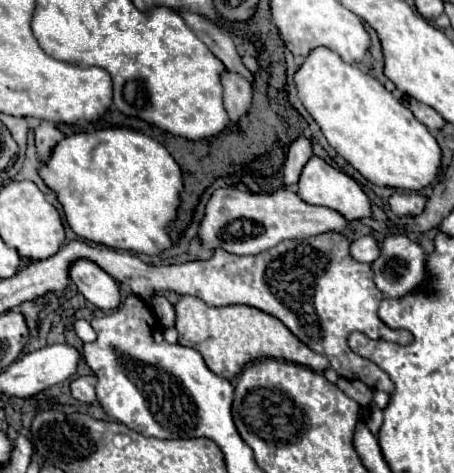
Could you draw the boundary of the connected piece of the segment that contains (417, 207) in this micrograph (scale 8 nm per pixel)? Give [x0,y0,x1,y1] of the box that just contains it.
[389,193,427,215]

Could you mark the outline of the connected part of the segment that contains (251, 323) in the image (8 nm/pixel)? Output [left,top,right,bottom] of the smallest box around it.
[173,295,329,379]

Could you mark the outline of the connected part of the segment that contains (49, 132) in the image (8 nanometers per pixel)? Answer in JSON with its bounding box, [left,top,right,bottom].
[35,121,63,159]

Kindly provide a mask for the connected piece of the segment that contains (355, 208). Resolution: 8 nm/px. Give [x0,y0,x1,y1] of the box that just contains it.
[297,155,371,221]

